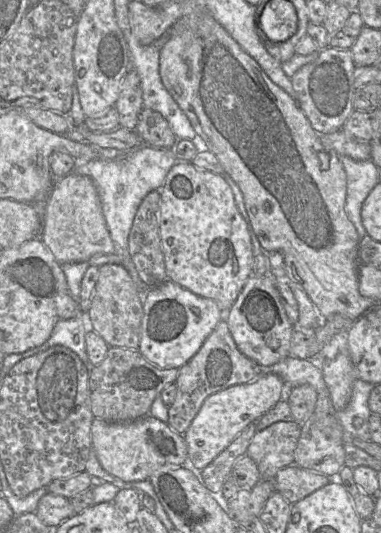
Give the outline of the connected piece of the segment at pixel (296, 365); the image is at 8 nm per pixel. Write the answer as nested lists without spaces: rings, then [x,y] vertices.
[[[289,355],[269,367],[268,371],[277,374],[287,386],[309,384],[320,397],[326,399],[326,394],[330,397],[322,370],[314,360]]]

